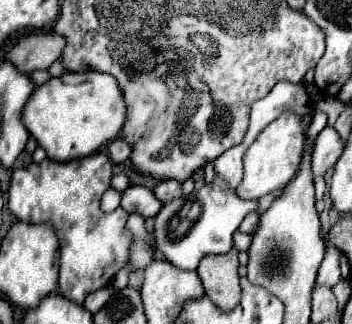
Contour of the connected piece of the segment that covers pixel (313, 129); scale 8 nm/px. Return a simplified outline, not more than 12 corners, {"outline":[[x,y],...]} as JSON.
{"outline":[[314,113],[308,139],[314,141],[324,127],[326,115]]}

